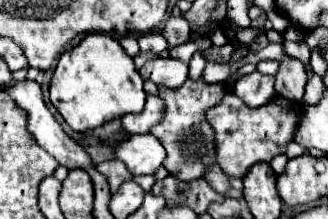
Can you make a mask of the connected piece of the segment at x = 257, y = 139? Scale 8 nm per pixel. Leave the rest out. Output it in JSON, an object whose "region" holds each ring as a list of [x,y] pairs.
{"region":[[[227,92],[217,106],[205,112],[205,118],[215,132],[215,150],[219,168],[227,176],[243,178],[253,164],[271,162],[273,156],[285,154],[287,144],[291,142],[295,126],[299,122],[299,104],[275,96],[265,106],[249,108],[233,92]]]}

